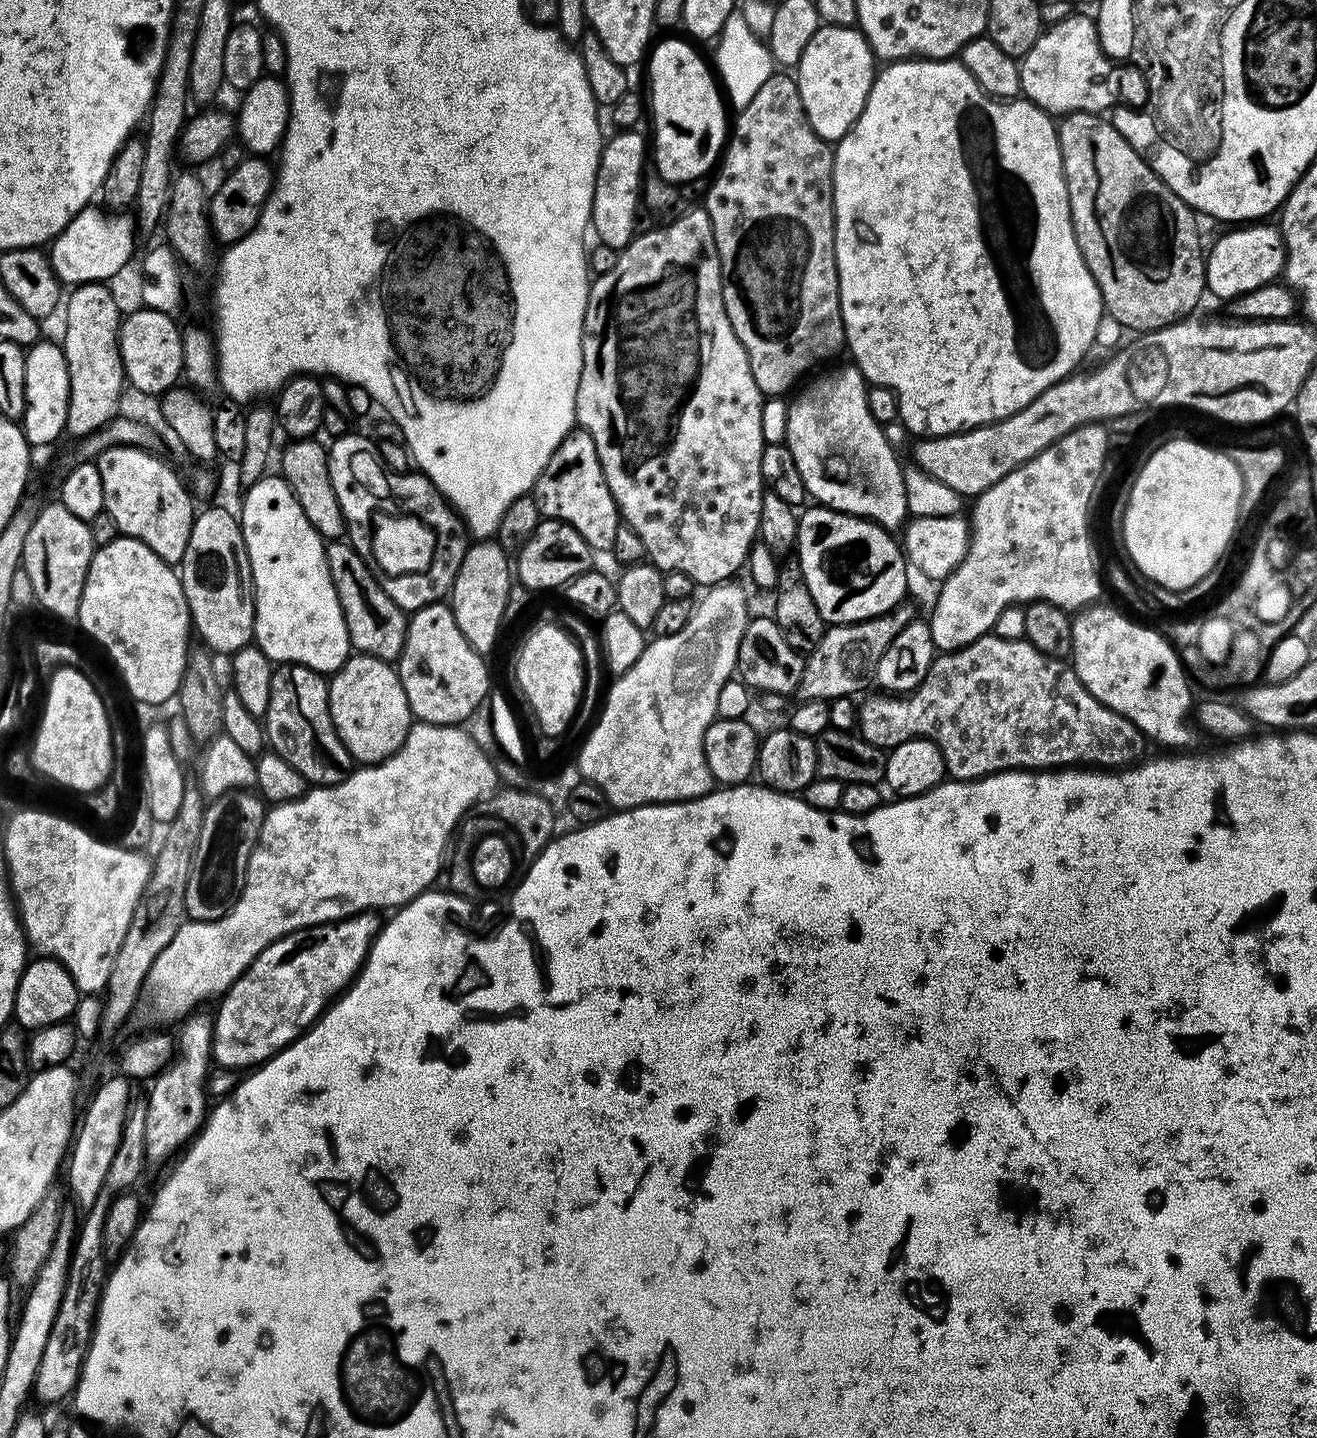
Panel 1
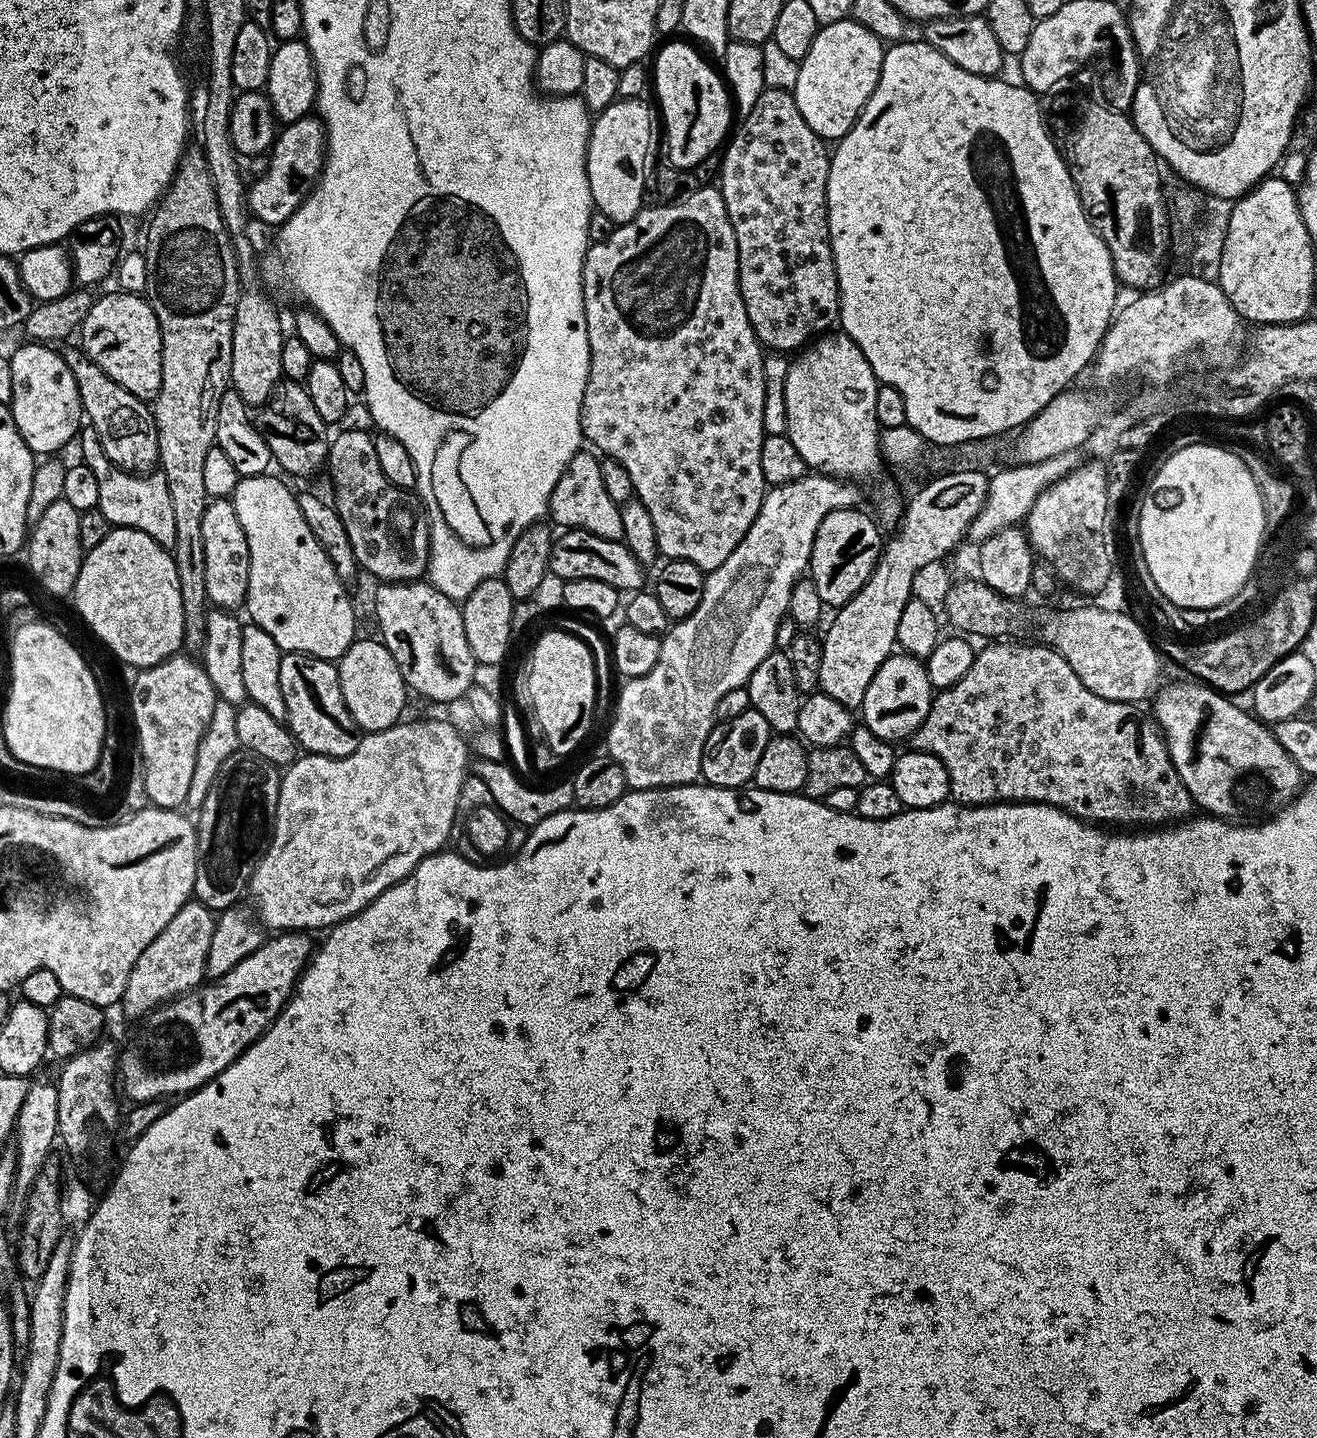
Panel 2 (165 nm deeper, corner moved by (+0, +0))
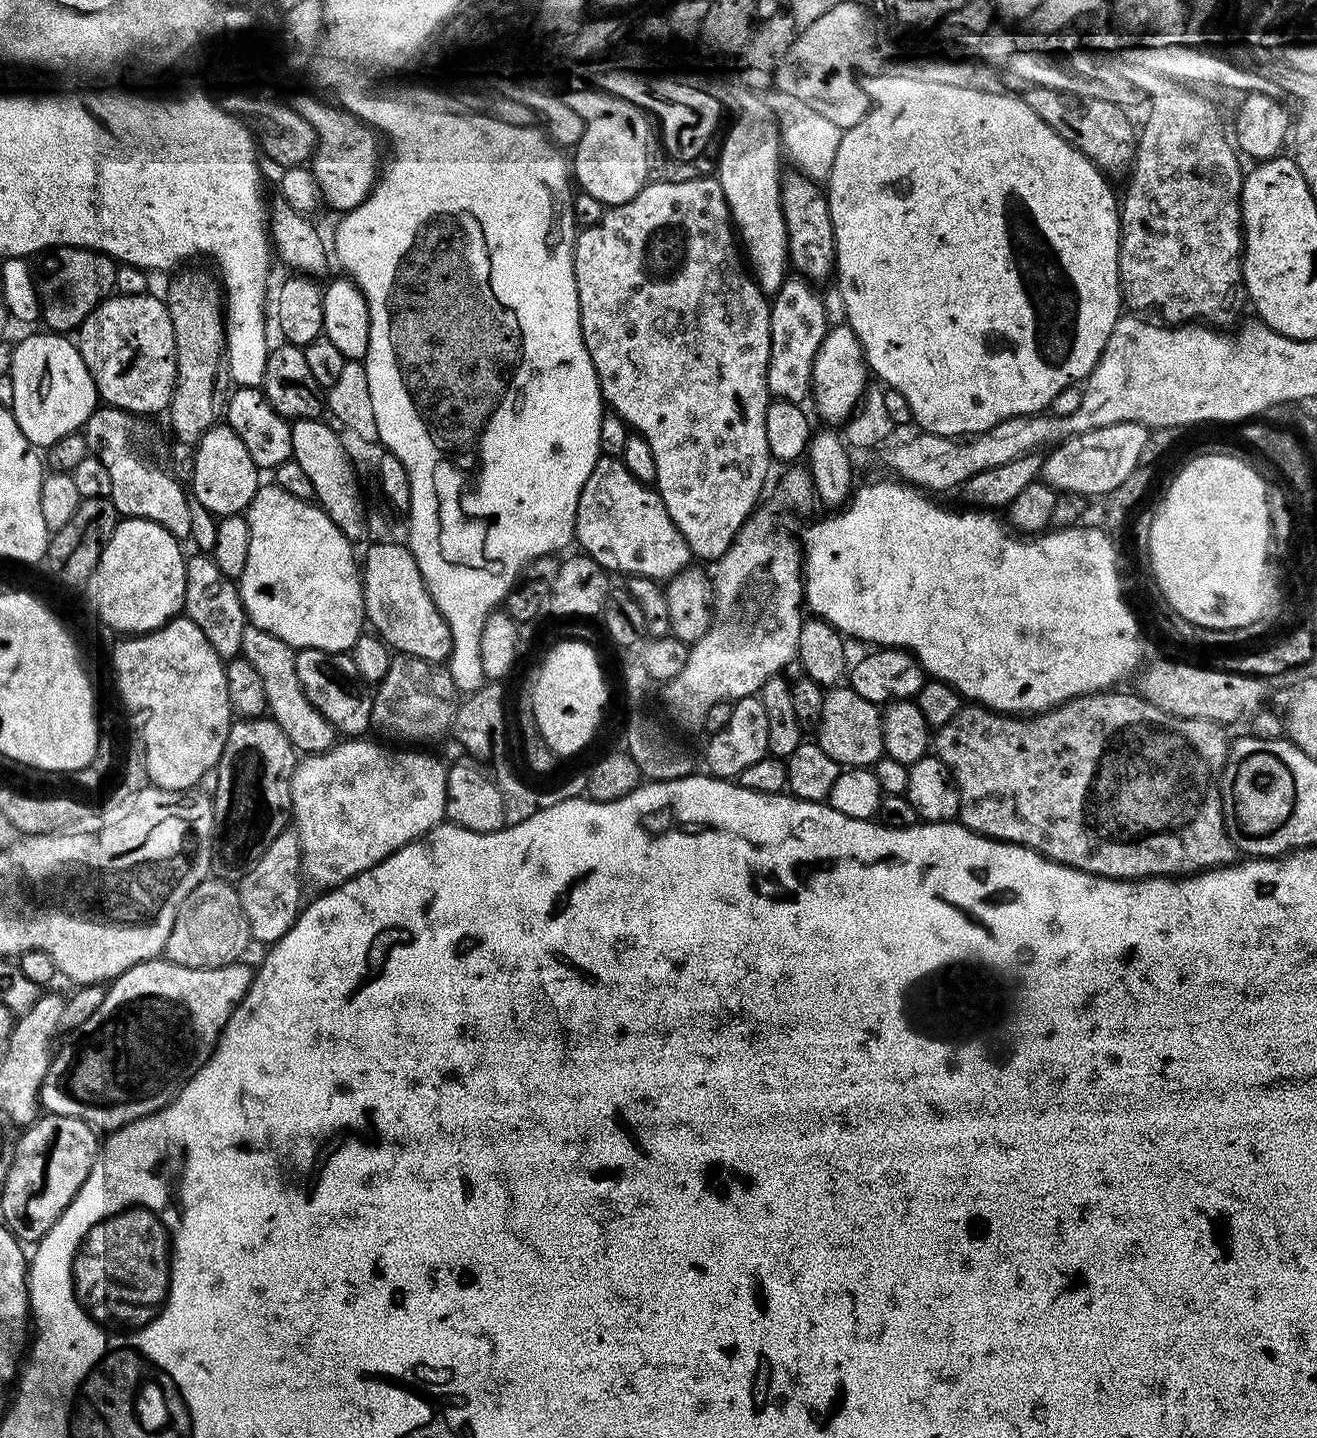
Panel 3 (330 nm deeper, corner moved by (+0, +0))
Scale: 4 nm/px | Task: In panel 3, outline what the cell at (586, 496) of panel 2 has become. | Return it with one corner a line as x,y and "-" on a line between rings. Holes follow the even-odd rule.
608,454
601,455
597,460
590,478
586,478
586,486
582,486
582,494
578,498
576,507
575,543
581,544
583,551
592,557
592,560
602,565
604,570
628,572
629,577
648,576
657,582
667,581
681,573
693,563
694,557
686,538
674,526
670,514
666,514
660,502
660,493
653,490
641,480
635,480
630,470
624,465
623,459
616,460

